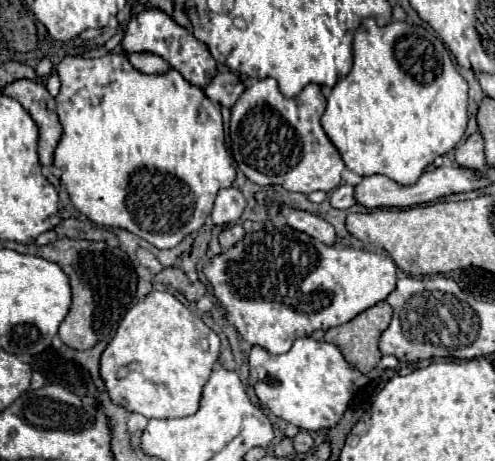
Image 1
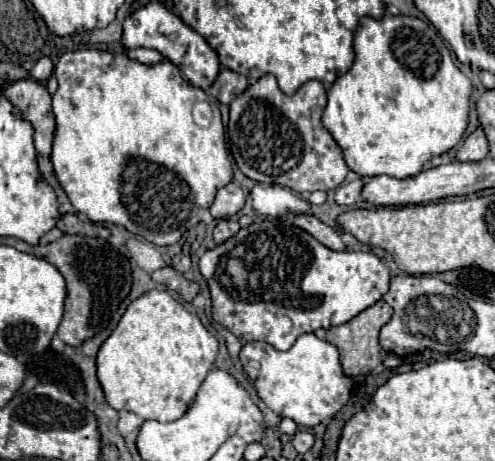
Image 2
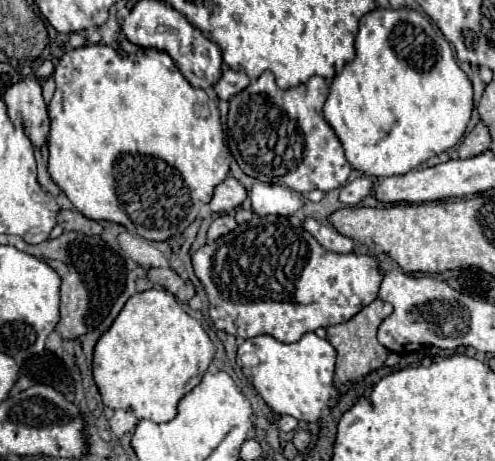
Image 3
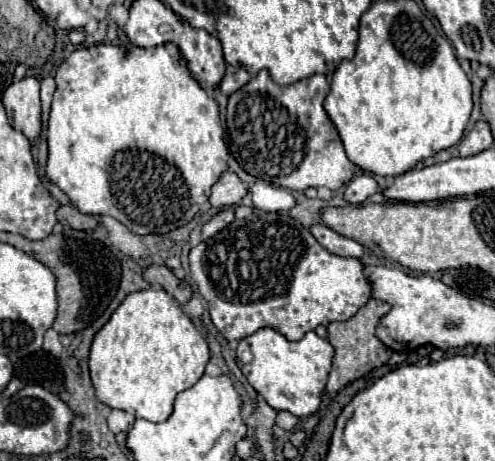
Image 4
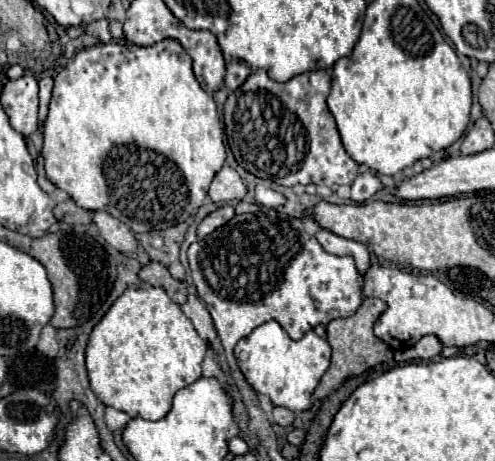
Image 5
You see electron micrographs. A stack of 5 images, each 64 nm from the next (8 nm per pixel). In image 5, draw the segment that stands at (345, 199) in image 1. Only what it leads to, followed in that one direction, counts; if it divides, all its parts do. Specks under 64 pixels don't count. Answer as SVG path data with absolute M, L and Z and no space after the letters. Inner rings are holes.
M364 170L352 184L352 200L354 202L366 202L370 196L374 196L378 190L382 190L382 182L380 178L370 172L370 170Z

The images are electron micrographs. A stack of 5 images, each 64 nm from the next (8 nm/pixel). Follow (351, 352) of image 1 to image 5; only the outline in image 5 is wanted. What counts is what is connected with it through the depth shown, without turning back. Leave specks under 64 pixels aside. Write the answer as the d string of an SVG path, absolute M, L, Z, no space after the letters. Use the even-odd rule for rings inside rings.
M364 298L362 306L356 310L356 314L348 316L348 318L340 318L340 320L332 320L326 326L326 336L328 336L328 344L332 348L332 364L328 368L328 372L322 376L320 384L316 386L316 392L312 394L314 400L322 400L326 398L332 390L336 390L346 378L350 376L360 376L362 372L366 372L368 368L392 360L392 350L388 344L384 344L380 338L374 336L372 326L376 322L376 318L386 310L384 300L380 298Z

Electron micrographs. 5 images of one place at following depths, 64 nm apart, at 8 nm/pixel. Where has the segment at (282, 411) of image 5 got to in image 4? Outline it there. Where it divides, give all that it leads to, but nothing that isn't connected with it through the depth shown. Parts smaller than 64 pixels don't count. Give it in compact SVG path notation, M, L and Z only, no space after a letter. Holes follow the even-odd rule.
M278 412L276 414L276 426L284 428L284 430L294 430L298 424L298 418L292 416L292 412Z

